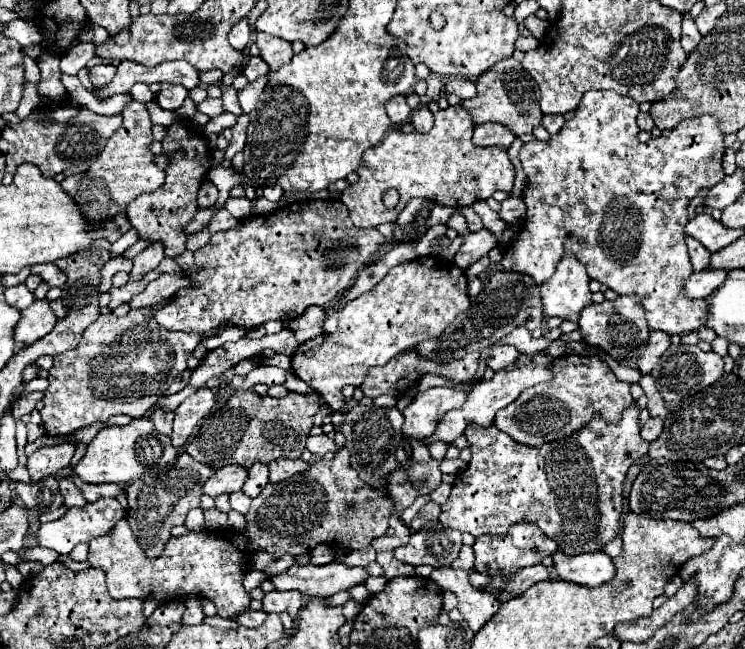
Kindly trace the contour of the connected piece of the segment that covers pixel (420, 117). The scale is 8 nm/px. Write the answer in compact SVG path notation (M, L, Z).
M419 107L419 109L413 113L411 123L415 125L415 131L427 133L427 131L433 127L433 113L431 113L427 107Z

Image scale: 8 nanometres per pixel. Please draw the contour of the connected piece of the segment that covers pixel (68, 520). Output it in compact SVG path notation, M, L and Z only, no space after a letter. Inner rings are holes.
M99 499L95 503L87 503L83 509L71 507L71 509L67 509L67 513L61 519L51 521L51 523L43 523L39 527L39 531L37 531L37 543L39 543L39 547L47 547L47 549L53 549L53 551L57 551L61 555L67 555L67 553L71 553L71 549L77 543L87 543L93 537L109 533L109 529L123 515L125 515L125 511L123 511L123 507L119 505L117 499Z

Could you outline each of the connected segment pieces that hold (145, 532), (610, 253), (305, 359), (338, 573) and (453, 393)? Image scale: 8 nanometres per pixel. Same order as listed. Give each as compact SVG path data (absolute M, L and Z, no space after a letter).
M181 453L175 465L167 473L159 475L143 475L135 479L135 483L127 485L127 501L129 513L127 521L137 537L139 547L145 551L147 557L155 559L163 553L165 543L171 539L171 529L185 523L185 517L191 509L199 507L199 497L203 495L203 483L213 475L213 469L197 463L187 453Z
M587 91L575 115L565 121L559 133L551 135L547 143L533 141L521 147L519 159L527 173L527 185L523 189L527 213L517 239L503 251L501 267L505 271L527 273L541 285L553 275L563 253L573 253L587 267L591 279L607 285L615 293L639 295L651 329L669 335L685 335L703 327L707 303L681 295L683 281L693 273L683 227L689 221L689 201L697 191L713 187L725 177L721 167L725 153L723 133L719 133L719 125L713 117L703 115L681 121L667 137L661 135L641 143L637 139L637 113L639 103L631 101L631 97L623 97L615 91Z
M417 257L409 263L393 267L371 291L349 301L347 307L339 313L339 327L335 333L323 333L307 343L301 343L299 349L291 355L291 371L303 379L309 387L323 395L331 411L339 411L345 397L341 389L345 385L361 385L365 381L365 371L373 365L385 365L393 355L415 347L425 339L437 339L443 329L463 311L469 309L471 301L465 287L465 273L441 257Z
M329 563L329 565L293 565L279 575L267 575L267 579L279 591L297 589L309 597L329 597L333 593L345 591L351 585L363 583L367 573L363 567L345 567L343 563Z
M433 387L417 395L413 403L403 411L405 437L415 437L417 441L421 441L423 437L429 437L435 431L439 417L443 417L443 413L447 413L449 409L463 405L467 395L469 395L469 389L459 391L453 387Z

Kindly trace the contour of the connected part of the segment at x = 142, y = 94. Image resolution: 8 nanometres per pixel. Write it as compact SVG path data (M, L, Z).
M137 83L137 85L131 89L131 97L137 99L137 101L141 101L141 103L147 103L147 101L153 99L153 93L151 93L151 89L149 89L145 83Z

